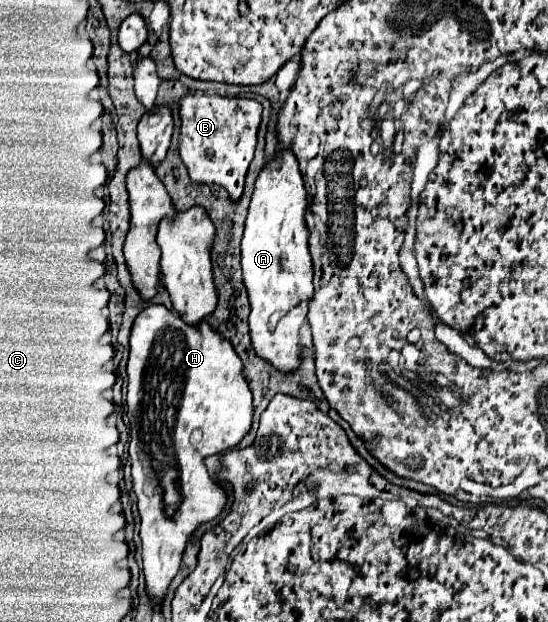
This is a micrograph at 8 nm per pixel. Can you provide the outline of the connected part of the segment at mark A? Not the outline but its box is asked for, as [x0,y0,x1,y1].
[241,150,313,374]

